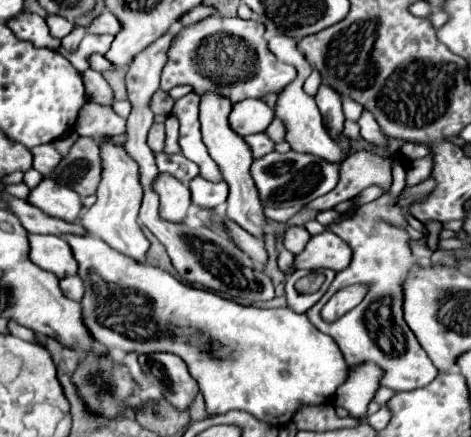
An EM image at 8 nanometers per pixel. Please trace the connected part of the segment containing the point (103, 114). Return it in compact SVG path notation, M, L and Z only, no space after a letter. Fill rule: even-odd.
M88 102L86 108L82 108L80 118L74 128L82 136L118 136L126 132L126 120L120 118L110 106L98 106L94 102Z

